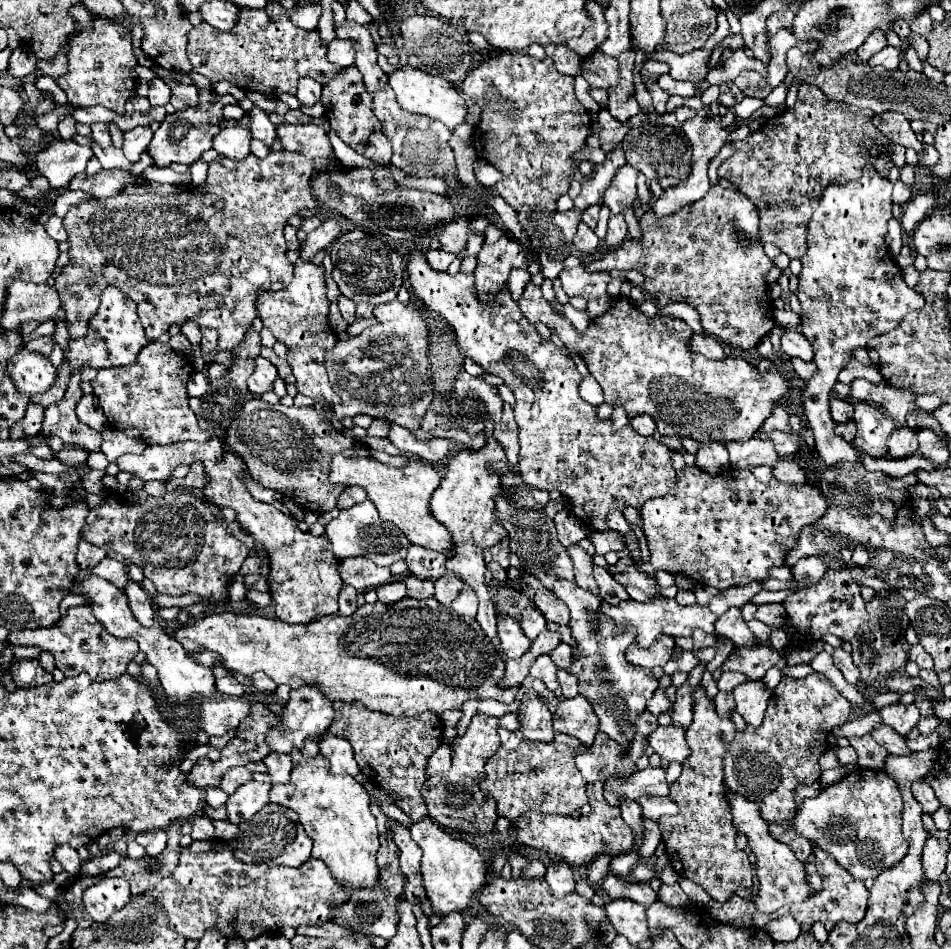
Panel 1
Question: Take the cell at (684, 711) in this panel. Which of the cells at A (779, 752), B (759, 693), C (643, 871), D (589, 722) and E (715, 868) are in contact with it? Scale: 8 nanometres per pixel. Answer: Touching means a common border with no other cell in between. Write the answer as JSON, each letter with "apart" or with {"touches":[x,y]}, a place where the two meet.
{"A":"apart","B":"apart","C":"apart","D":"apart","E":{"touches":[691,709]}}

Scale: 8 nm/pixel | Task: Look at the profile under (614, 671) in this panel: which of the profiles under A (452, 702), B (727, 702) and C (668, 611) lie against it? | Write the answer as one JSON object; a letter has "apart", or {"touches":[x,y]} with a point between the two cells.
{"A":"apart","B":"apart","C":{"touches":[616,623]}}

